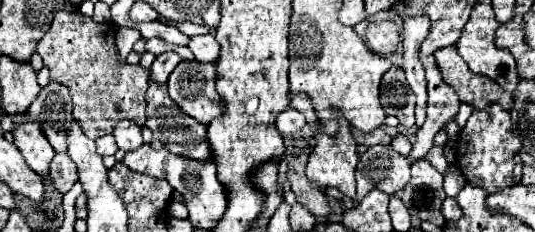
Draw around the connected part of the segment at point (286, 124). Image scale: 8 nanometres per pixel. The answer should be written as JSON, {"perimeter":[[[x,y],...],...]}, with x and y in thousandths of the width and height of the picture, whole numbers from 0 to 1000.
{"perimeter":[[[536,461],[529,487],[518,496],[518,556],[525,565],[529,591],[544,591],[544,582],[559,582],[570,547],[570,504],[566,487],[559,487],[555,470]]]}

